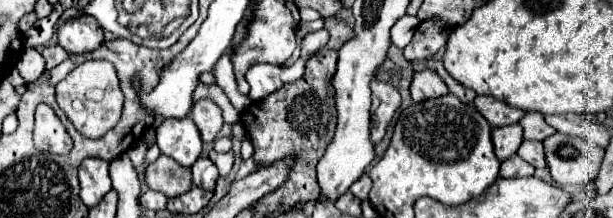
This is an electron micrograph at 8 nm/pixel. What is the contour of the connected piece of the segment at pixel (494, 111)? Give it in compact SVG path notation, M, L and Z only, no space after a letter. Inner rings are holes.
M476 96L474 106L490 122L490 126L494 126L494 128L516 124L526 114L520 108L506 106L504 102L498 102L496 98L490 98L490 96Z

